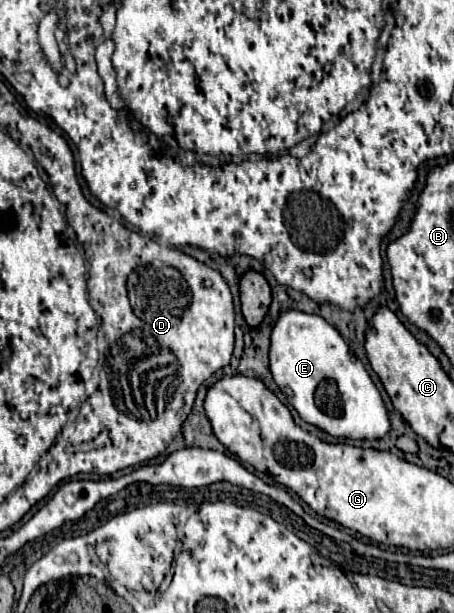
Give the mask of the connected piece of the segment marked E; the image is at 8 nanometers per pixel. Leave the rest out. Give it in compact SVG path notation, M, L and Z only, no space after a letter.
M293 308L281 312L271 332L269 368L299 416L327 434L373 440L389 432L387 408L377 386L363 362L325 318Z

